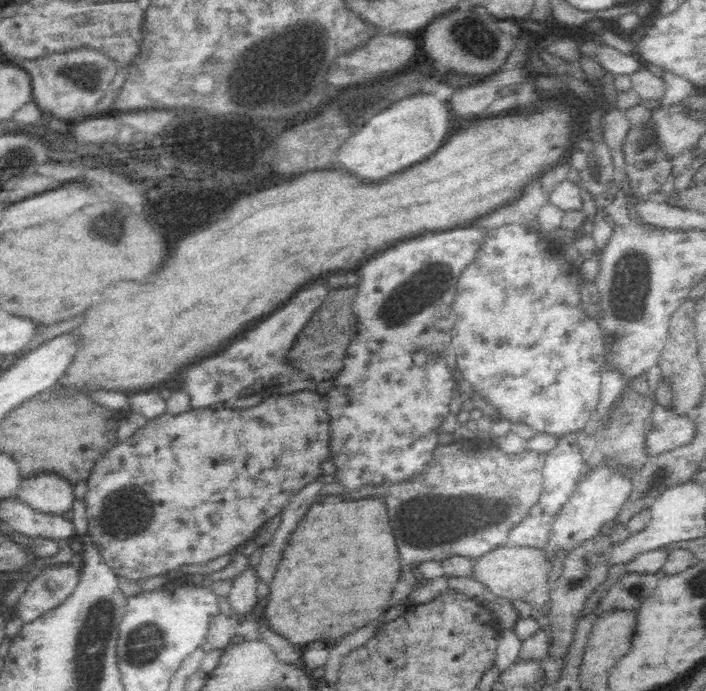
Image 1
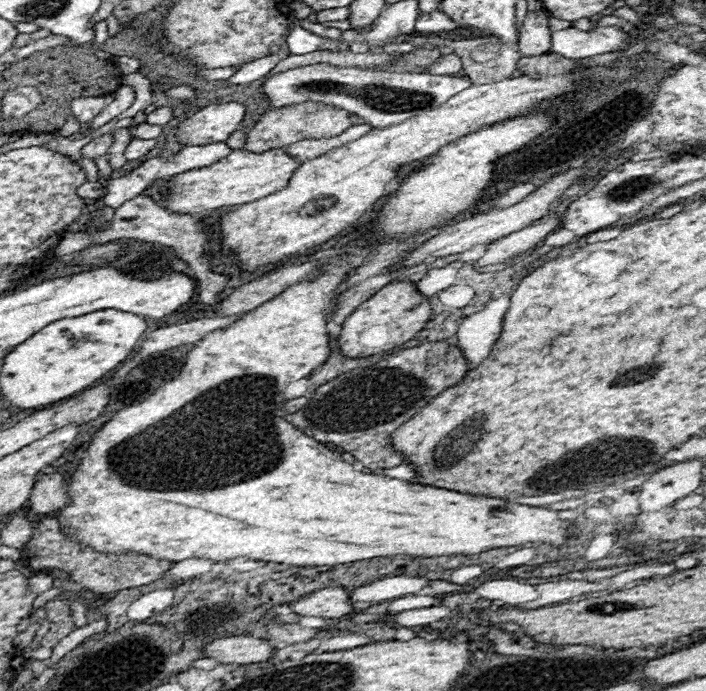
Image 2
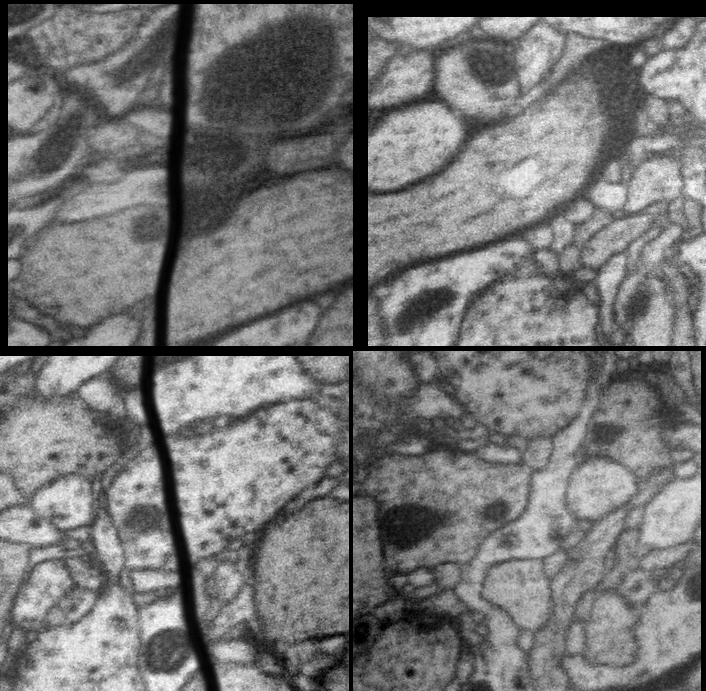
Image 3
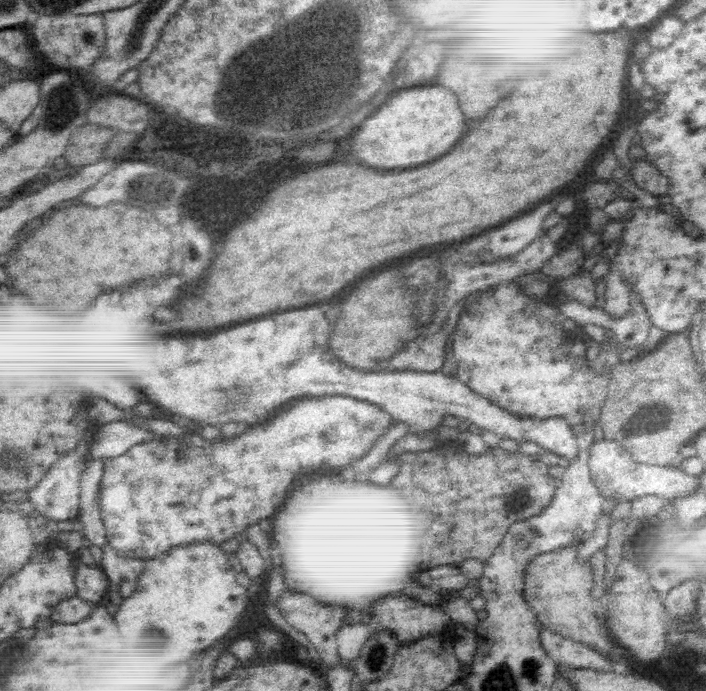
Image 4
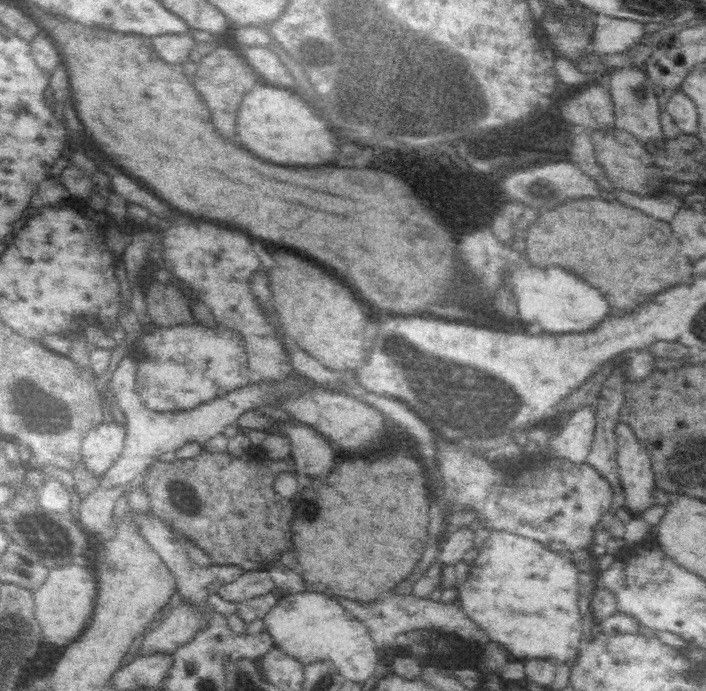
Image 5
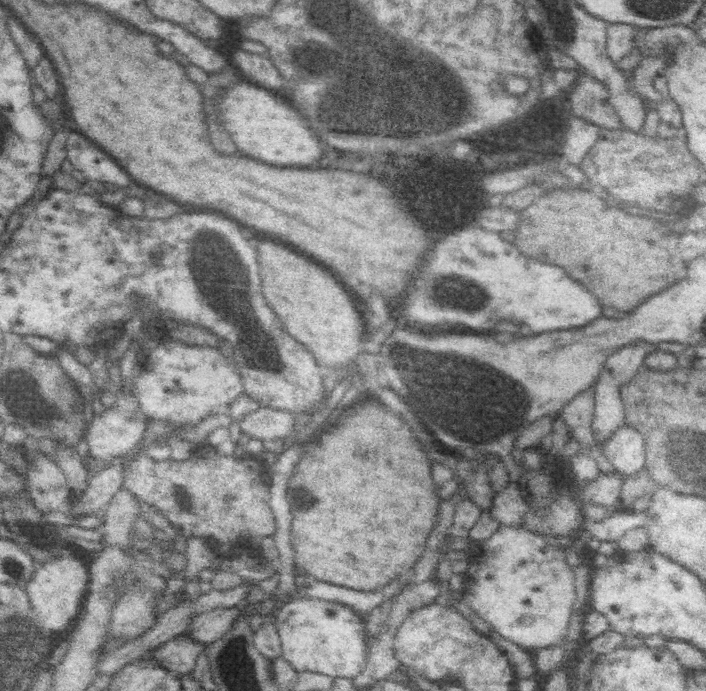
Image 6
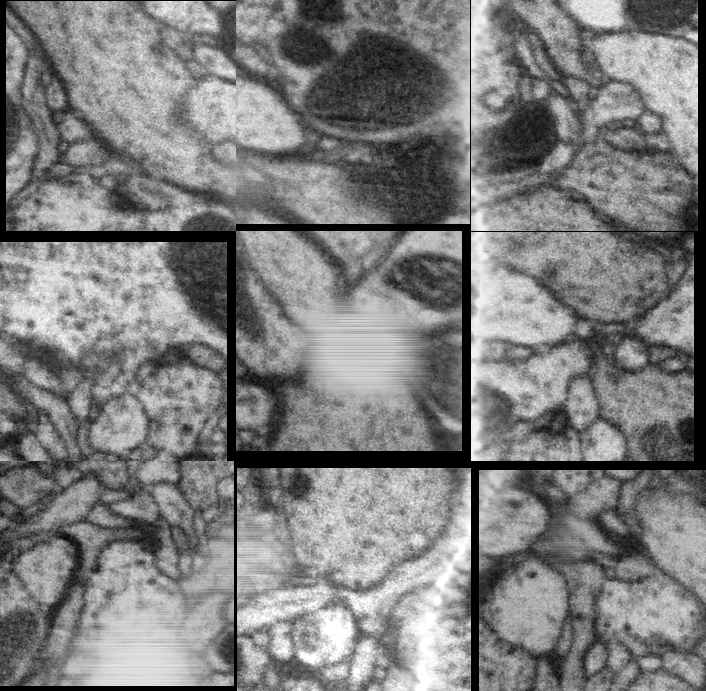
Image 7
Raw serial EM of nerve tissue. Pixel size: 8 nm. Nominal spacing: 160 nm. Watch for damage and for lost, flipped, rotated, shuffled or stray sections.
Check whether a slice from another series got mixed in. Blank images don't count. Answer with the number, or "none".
2

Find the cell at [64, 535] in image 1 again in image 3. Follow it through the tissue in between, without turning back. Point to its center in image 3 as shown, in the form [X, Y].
[23, 525]

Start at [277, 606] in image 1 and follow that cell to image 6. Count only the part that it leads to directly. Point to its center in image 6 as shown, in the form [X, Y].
[362, 500]

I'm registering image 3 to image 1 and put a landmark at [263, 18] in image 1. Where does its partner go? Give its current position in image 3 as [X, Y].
[246, 23]

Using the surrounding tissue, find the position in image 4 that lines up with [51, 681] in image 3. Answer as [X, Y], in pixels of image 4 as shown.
[39, 672]

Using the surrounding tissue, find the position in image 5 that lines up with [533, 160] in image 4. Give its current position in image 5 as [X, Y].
[172, 160]

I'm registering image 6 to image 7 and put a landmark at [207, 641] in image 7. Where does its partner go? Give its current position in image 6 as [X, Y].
[208, 654]

